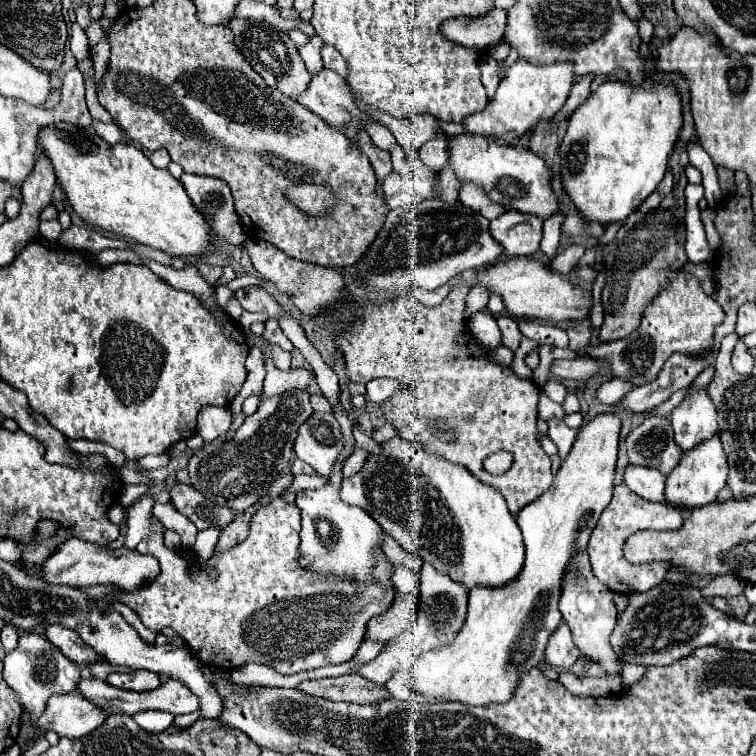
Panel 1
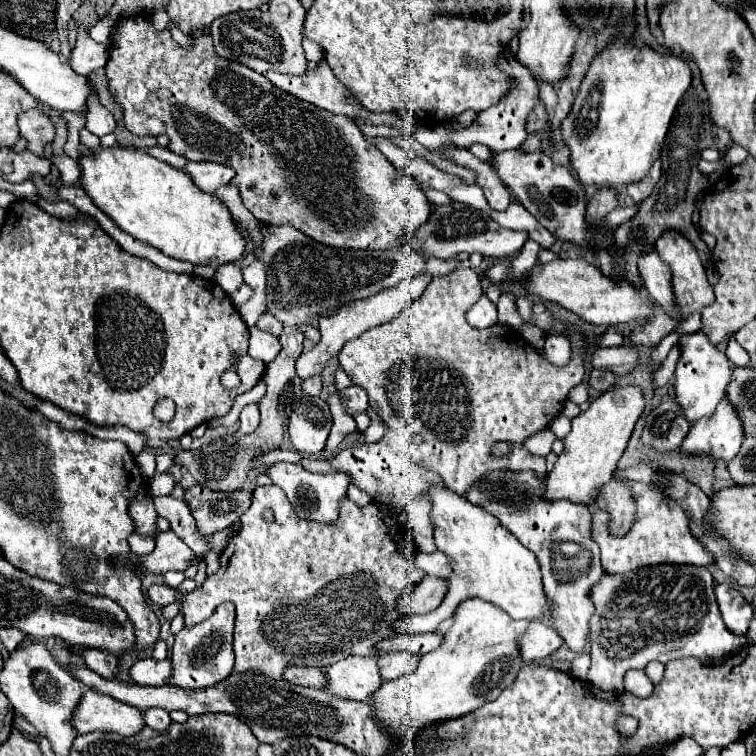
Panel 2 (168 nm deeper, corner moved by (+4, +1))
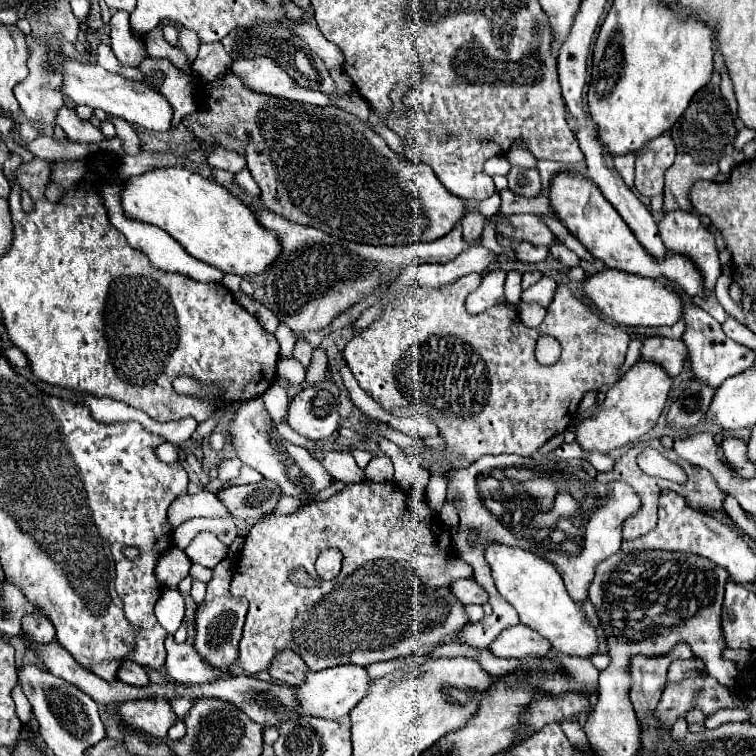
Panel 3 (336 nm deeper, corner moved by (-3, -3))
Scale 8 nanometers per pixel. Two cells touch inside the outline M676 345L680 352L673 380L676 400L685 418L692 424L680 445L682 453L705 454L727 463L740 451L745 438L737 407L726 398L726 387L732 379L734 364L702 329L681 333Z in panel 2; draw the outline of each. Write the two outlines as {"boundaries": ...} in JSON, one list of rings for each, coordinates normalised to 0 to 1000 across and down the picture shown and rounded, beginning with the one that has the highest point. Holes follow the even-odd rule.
{"boundaries":[[[[929,435],[918,440],[901,440],[894,456],[899,466],[890,503],[894,529],[906,553],[919,561],[925,554],[940,550],[955,525],[960,524],[960,512],[968,501],[971,481]]],[[[956,524],[940,550],[914,562],[899,593],[903,601],[933,601],[962,612],[979,597],[984,579],[975,538]]]]}

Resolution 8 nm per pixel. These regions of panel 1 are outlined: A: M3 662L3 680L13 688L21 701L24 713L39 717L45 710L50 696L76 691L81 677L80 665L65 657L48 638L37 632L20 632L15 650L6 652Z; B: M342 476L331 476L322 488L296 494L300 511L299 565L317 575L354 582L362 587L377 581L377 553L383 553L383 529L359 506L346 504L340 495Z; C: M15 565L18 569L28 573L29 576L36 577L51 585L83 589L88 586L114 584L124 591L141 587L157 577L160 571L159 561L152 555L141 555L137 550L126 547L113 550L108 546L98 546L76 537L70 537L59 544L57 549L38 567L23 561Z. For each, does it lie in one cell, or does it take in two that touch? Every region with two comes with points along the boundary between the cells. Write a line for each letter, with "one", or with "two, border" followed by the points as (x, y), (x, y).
A: one
B: one
C: one

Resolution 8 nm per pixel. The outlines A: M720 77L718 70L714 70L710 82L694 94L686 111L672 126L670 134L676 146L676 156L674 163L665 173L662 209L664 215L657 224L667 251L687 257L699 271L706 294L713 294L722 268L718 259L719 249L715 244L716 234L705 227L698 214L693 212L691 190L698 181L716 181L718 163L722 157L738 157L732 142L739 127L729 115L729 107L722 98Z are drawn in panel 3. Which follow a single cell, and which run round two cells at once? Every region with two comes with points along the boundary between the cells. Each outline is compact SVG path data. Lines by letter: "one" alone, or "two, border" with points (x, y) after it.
A: two, border (692, 212), (672, 210), (664, 214)

